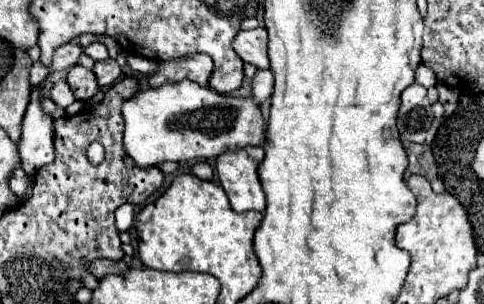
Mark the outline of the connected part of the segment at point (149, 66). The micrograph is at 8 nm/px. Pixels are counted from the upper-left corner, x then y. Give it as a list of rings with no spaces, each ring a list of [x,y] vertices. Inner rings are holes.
[[[127,55],[127,63],[129,67],[135,71],[142,74],[151,74],[158,66],[157,61],[152,59],[147,59],[144,57],[139,57],[139,55]]]

